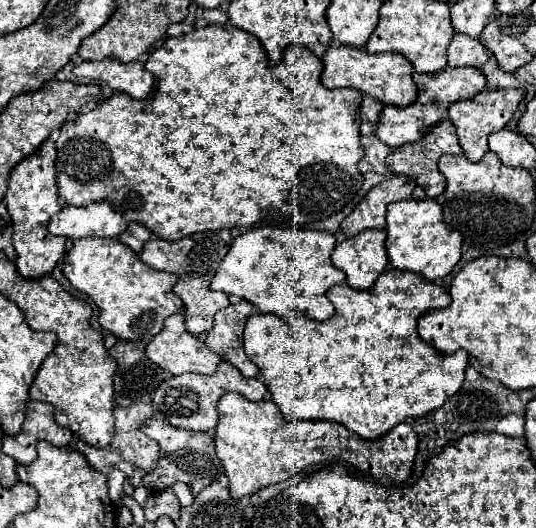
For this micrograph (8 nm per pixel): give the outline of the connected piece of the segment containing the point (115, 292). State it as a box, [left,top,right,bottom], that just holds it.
[64,238,182,344]

